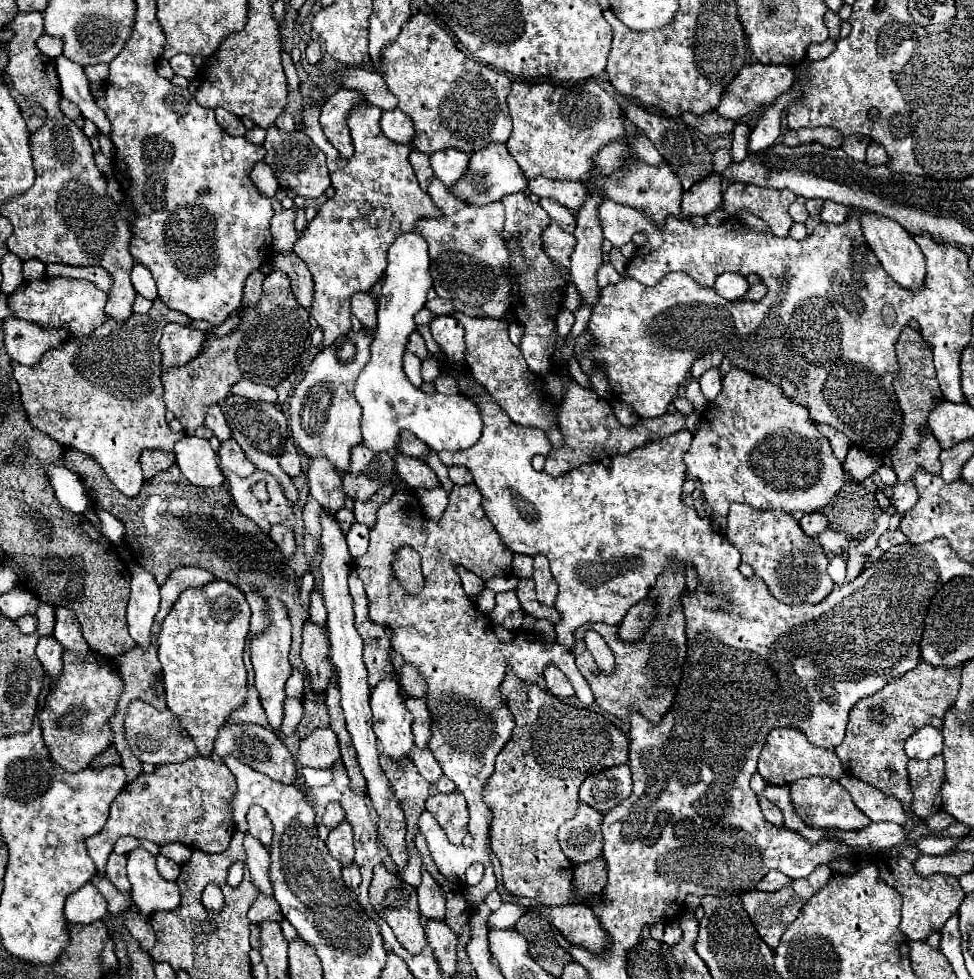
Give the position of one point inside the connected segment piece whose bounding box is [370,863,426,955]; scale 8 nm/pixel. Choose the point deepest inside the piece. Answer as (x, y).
(395, 901)

